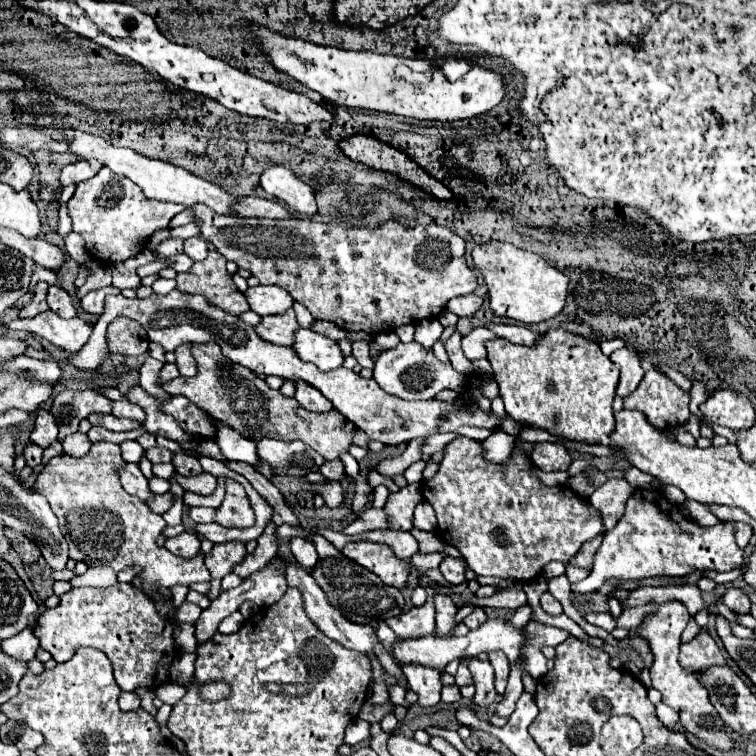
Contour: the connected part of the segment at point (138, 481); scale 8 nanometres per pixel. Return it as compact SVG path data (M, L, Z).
M126 464L122 470L120 470L120 482L122 482L122 488L132 494L132 496L138 496L142 502L148 502L150 496L154 496L154 492L150 490L148 486L148 480L146 476L140 472L138 464Z

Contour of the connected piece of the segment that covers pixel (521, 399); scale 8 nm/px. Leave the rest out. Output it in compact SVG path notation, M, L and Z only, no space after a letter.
M550 330L540 336L538 344L532 348L512 344L504 338L488 342L486 348L488 362L492 364L494 378L500 386L500 396L504 400L506 414L512 420L588 446L610 444L610 434L616 430L618 412L613 411L612 403L616 396L620 368L600 352L600 346L596 342L582 336L574 336L566 330Z

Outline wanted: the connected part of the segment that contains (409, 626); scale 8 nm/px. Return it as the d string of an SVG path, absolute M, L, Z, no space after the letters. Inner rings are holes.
M428 584L428 598L422 606L412 606L410 610L386 620L398 638L422 638L434 632L434 592L440 592L440 588Z

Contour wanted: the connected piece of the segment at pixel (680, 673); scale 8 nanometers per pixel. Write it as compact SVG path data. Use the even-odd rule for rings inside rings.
M668 600L668 602L662 602L662 604L654 602L654 606L656 606L656 612L646 616L640 622L640 626L636 628L638 636L642 636L648 642L652 656L654 656L654 662L650 666L652 688L656 688L662 694L662 702L666 706L670 706L672 710L676 710L680 714L680 722L688 732L696 734L700 740L704 740L706 744L710 744L714 748L730 750L734 746L734 742L732 742L730 736L726 736L726 732L724 732L726 726L722 724L722 720L718 718L718 712L714 710L714 706L708 700L708 690L702 686L702 682L698 680L696 674L684 670L678 664L680 634L686 628L688 618L690 618L686 606L680 600Z

